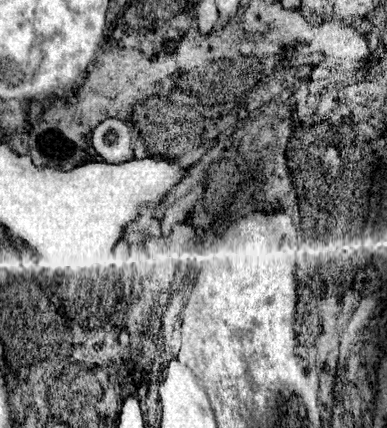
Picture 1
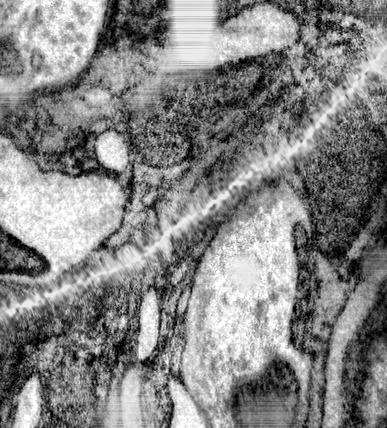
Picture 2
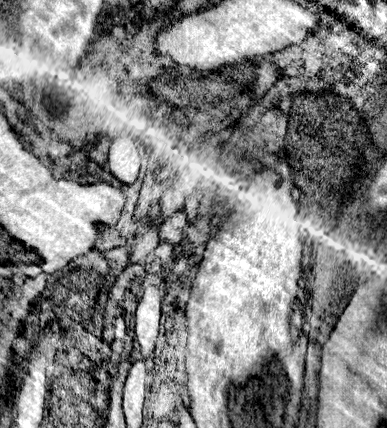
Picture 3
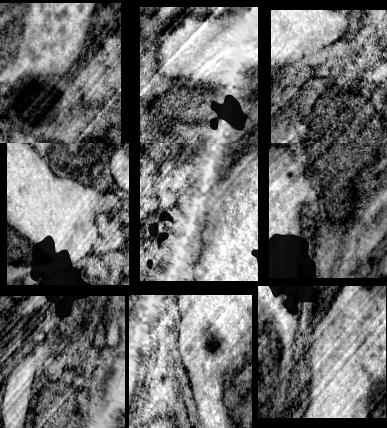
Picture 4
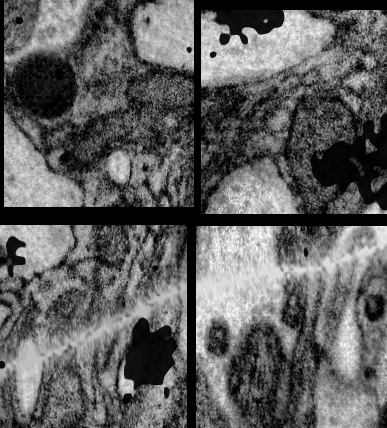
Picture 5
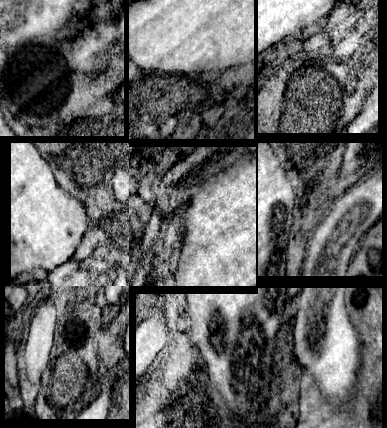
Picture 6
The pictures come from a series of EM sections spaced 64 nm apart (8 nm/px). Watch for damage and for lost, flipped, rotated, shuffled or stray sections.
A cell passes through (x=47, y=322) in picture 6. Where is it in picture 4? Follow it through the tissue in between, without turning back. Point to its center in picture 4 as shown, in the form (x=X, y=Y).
(x=14, y=411)

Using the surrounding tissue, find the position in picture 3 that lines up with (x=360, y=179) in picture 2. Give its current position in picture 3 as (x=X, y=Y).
(x=348, y=174)

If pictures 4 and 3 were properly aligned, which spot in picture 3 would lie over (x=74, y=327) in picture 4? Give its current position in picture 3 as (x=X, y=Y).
(x=79, y=314)

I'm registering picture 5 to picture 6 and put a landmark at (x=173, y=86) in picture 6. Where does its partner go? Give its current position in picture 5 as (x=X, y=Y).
(x=173, y=83)

